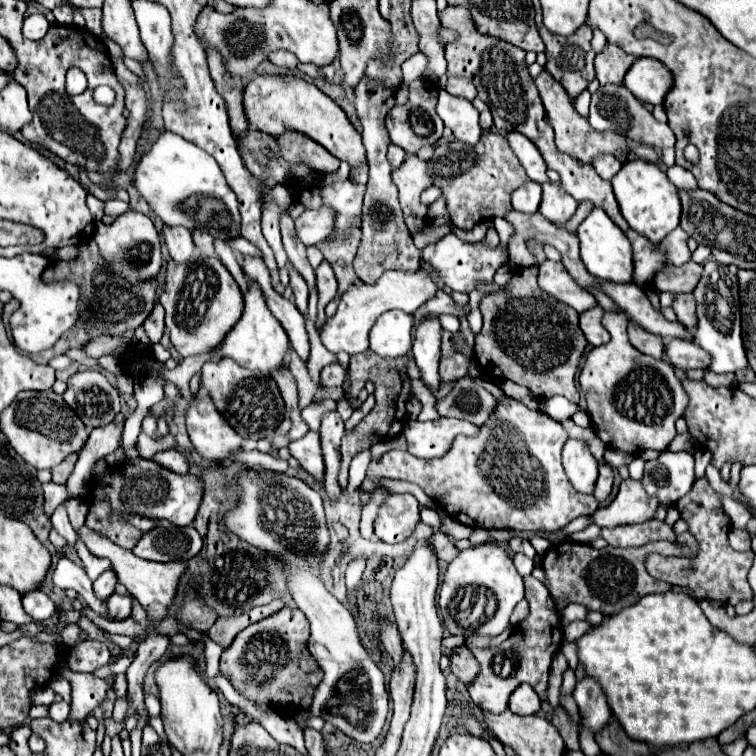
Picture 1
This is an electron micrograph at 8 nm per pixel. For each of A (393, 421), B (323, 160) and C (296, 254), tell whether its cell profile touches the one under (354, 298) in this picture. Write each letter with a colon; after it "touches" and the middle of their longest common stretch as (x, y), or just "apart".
A: touches (359, 352)
B: apart
C: apart

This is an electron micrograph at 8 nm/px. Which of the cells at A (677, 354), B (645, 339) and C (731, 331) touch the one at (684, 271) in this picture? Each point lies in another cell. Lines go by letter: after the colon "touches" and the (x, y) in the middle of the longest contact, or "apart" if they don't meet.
A: apart
B: apart
C: touches (699, 279)

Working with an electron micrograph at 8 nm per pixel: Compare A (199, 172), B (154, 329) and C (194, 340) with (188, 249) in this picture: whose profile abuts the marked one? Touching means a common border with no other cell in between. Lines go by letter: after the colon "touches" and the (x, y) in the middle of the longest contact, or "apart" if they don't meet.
A: touches (178, 226)
B: apart
C: touches (182, 263)

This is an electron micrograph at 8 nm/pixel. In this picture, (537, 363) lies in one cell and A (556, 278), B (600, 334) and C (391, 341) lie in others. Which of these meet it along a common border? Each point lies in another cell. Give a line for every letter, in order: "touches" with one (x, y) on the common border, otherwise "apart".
A: touches (552, 295)
B: touches (581, 328)
C: apart

